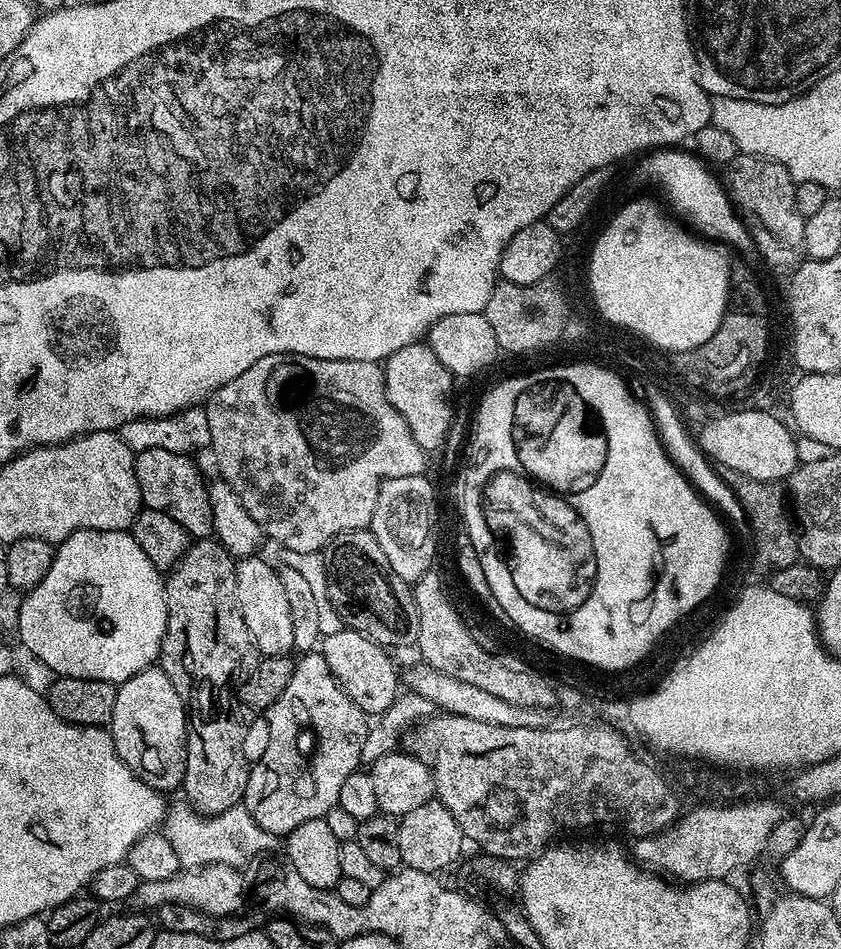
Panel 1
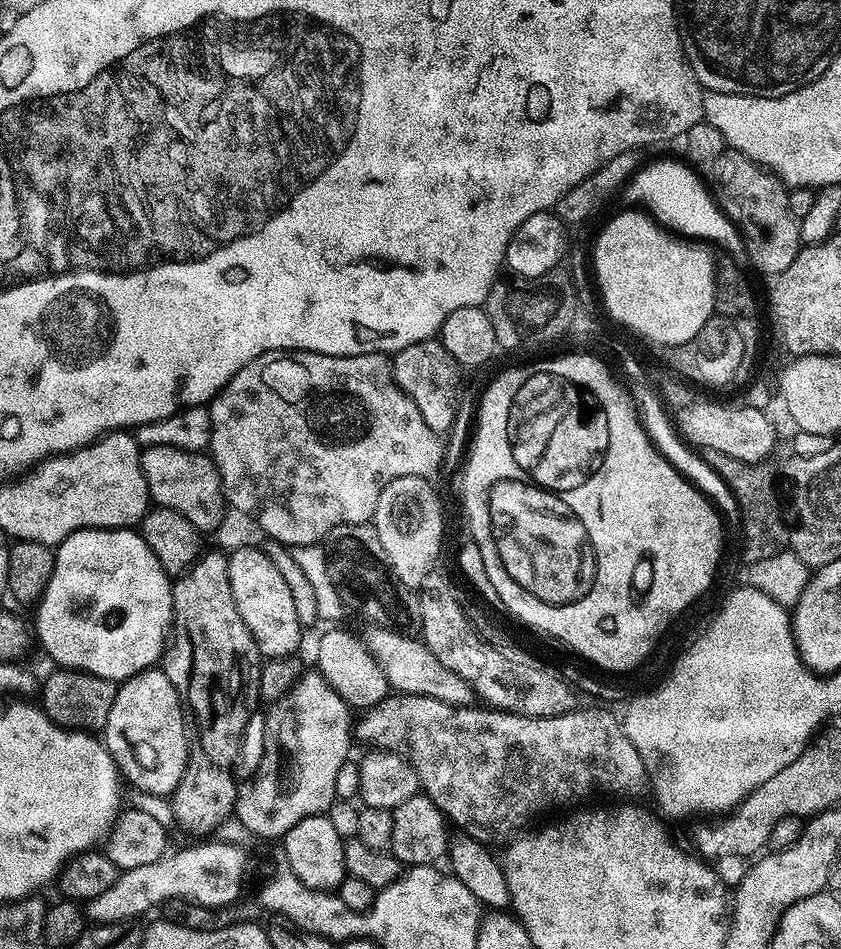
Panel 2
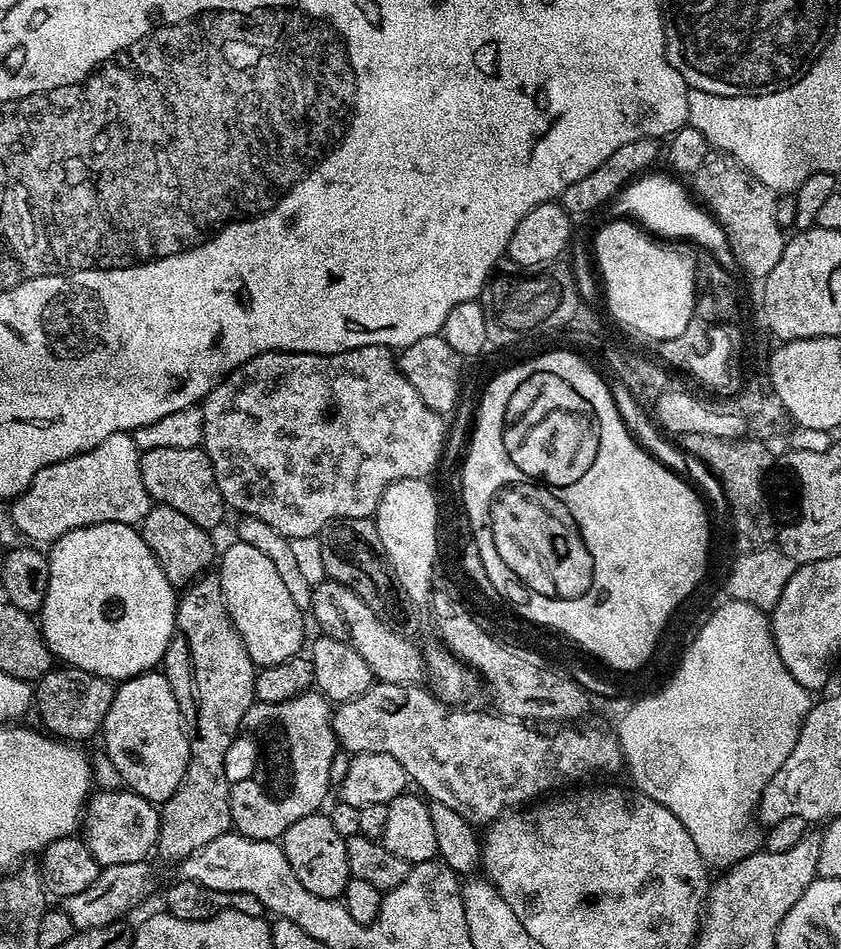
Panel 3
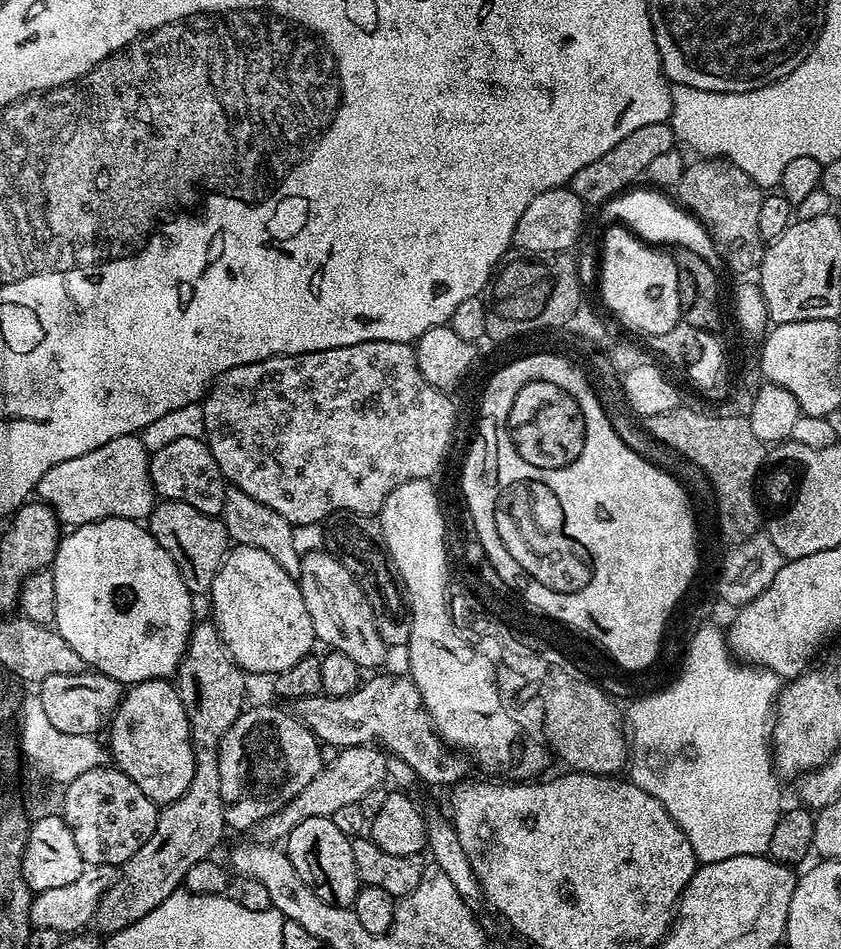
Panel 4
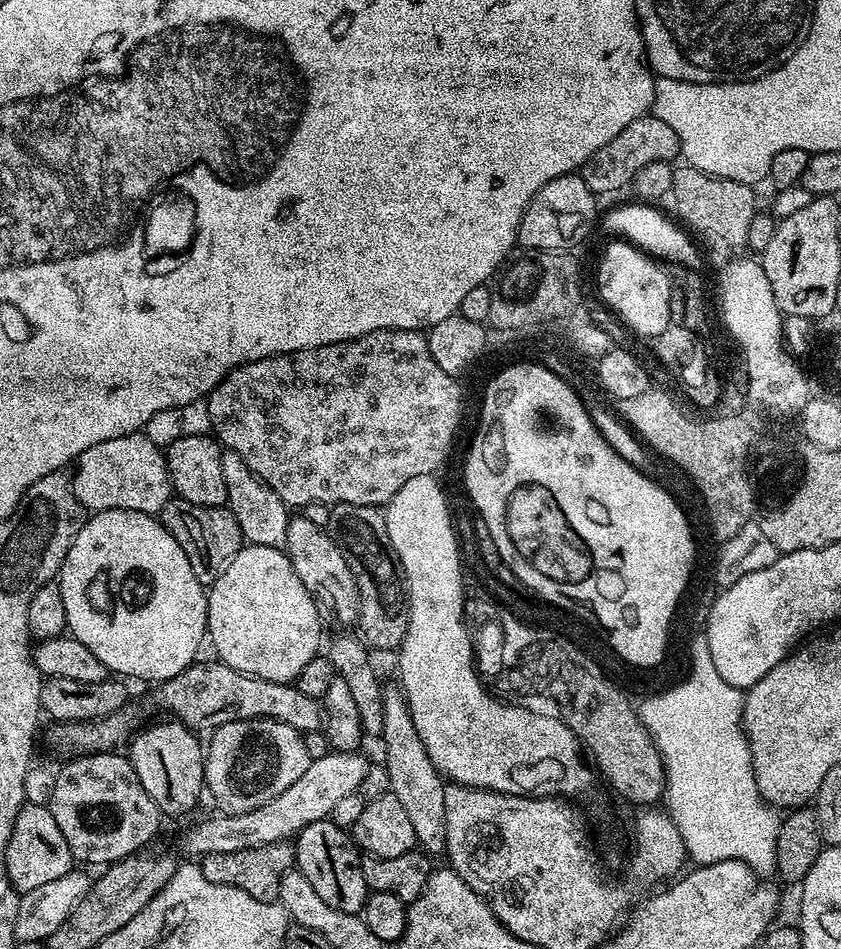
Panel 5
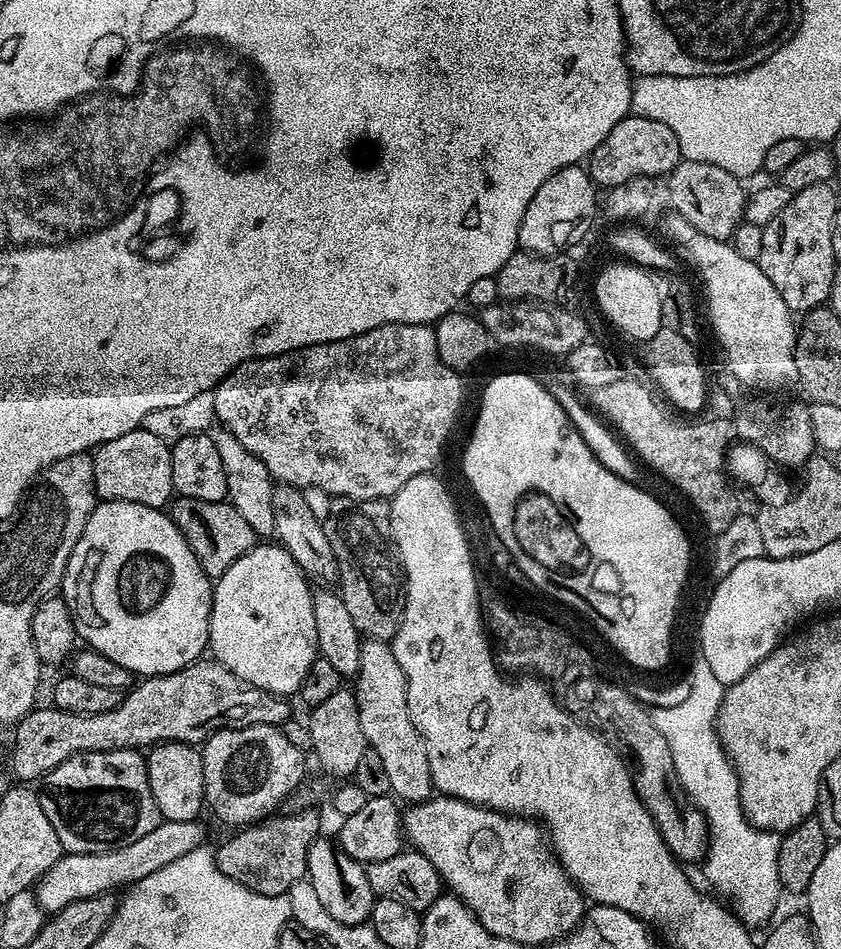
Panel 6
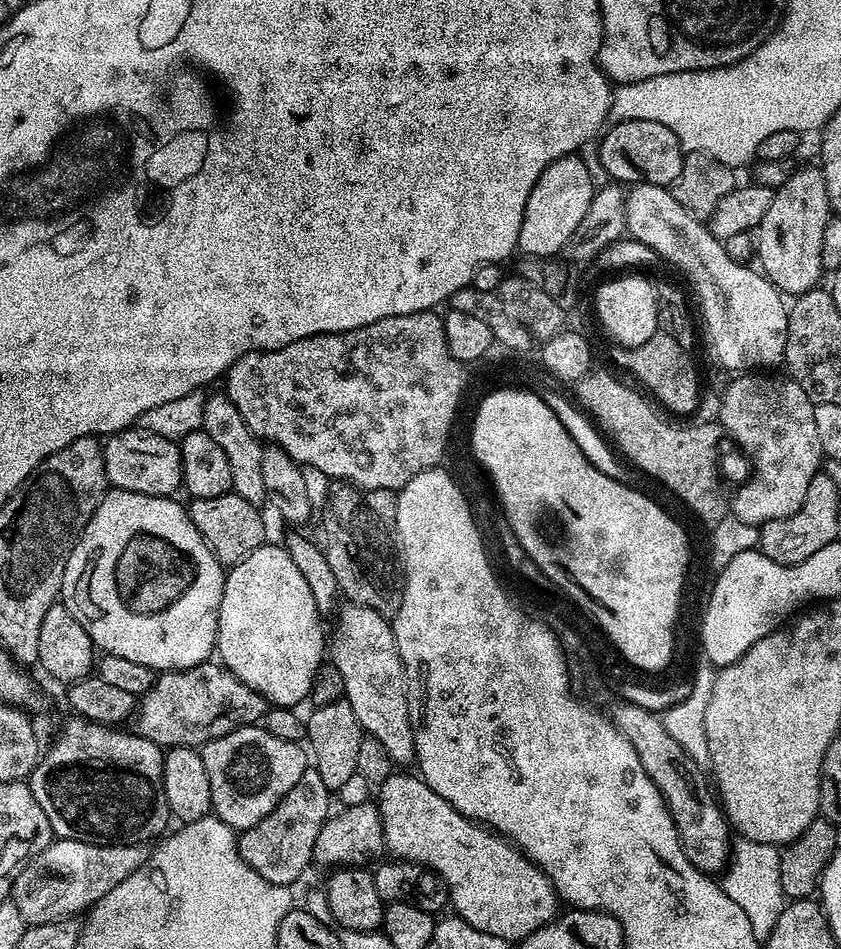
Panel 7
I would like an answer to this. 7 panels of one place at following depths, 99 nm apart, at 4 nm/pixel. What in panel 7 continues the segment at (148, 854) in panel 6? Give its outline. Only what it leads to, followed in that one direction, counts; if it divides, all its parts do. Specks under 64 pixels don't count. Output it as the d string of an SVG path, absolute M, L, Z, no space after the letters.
M53 839L52 843L46 846L46 850L37 852L21 867L12 887L11 903L18 906L18 914L22 914L25 925L28 926L79 917L91 910L103 896L110 894L110 890L114 890L118 882L130 878L134 870L141 868L148 860L148 853L149 849L142 844L105 844L101 846L89 844L87 840Z

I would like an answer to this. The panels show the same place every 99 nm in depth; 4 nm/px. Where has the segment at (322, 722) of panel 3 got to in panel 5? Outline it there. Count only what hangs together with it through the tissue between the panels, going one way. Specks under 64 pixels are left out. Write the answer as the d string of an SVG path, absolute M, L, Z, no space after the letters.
M239 720L226 722L218 726L211 733L212 741L207 741L204 754L204 782L207 795L212 795L212 800L217 804L221 813L242 814L250 810L258 810L258 806L270 802L270 798L278 798L282 790L286 790L302 774L306 774L310 757L304 737L294 726L286 726L277 720Z

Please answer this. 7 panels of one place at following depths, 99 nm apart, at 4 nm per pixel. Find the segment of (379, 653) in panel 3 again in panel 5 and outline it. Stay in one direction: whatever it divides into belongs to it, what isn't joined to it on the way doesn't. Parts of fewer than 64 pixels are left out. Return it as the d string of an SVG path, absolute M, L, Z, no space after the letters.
M303 514L293 515L288 522L284 548L294 566L294 574L302 578L302 586L315 598L321 613L325 617L333 616L340 624L355 625L360 618L358 586L354 574L350 574L350 566L346 566L346 558L342 558L342 550L338 550L327 531Z

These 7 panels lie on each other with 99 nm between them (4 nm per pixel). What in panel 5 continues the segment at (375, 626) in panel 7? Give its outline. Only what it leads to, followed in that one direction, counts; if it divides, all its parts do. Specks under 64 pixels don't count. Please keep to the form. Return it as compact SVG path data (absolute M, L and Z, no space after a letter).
M385 687L382 692L383 729L382 744L384 744L383 766L389 774L389 786L394 798L402 802L410 823L414 826L417 845L425 853L438 854L444 852L444 790L445 777L430 762L430 754L426 754L426 746L422 738L418 738L418 730L412 721L408 709L408 701L395 687Z

